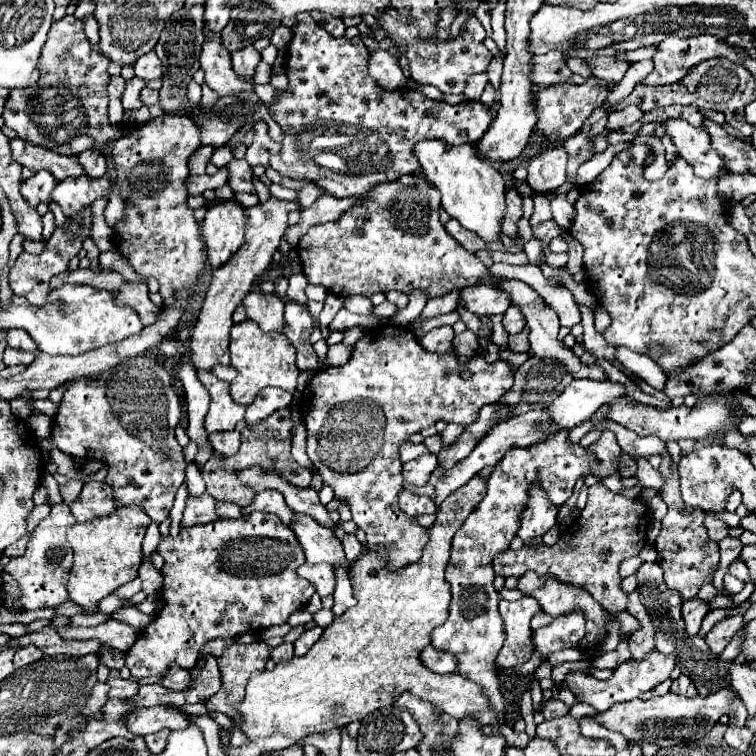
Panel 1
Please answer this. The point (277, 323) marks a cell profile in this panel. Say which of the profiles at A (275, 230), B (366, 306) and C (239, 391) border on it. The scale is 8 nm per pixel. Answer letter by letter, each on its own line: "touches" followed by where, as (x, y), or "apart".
A: touches (246, 294)
B: apart
C: touches (261, 328)

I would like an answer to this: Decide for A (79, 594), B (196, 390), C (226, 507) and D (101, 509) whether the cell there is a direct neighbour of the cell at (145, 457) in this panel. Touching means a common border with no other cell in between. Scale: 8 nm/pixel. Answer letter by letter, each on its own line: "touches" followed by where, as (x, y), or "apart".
A: touches (140, 507)
B: touches (182, 406)
C: apart
D: touches (111, 493)

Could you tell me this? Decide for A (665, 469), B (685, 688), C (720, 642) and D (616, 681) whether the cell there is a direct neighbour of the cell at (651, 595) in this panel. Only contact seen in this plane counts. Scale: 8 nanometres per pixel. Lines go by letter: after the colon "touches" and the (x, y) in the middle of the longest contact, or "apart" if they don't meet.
A: touches (666, 584)
B: touches (691, 682)
C: touches (710, 648)
D: touches (667, 655)

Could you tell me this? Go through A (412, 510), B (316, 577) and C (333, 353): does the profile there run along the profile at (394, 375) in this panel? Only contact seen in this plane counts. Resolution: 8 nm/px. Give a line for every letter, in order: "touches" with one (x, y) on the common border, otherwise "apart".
A: touches (400, 508)
B: apart
C: touches (346, 362)

